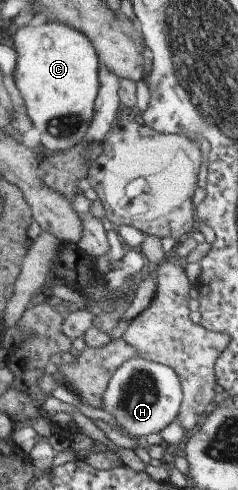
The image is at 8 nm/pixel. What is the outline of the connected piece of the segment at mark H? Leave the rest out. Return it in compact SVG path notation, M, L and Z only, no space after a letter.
M139 356L125 362L113 374L109 388L103 396L103 410L115 420L117 428L129 437L140 440L149 434L163 432L171 422L175 422L182 410L183 397L181 380L171 366Z

